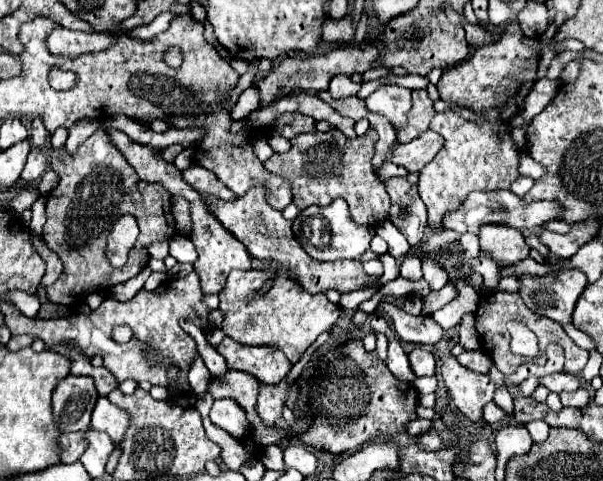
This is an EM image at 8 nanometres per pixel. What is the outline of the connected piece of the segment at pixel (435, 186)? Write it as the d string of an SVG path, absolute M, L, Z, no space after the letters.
M511 21L495 45L477 49L469 59L461 65L451 67L443 73L437 83L441 99L455 101L463 107L473 109L487 117L487 125L477 125L473 121L465 121L453 111L437 113L431 119L431 127L445 139L439 155L423 167L419 175L419 195L427 205L429 229L443 229L443 215L447 211L455 211L471 191L499 191L509 189L511 181L519 177L519 153L509 135L509 119L523 109L523 101L531 91L537 75L537 59L539 51L525 47L521 43L523 31L517 21Z

